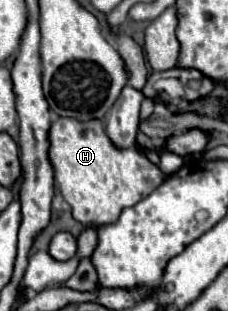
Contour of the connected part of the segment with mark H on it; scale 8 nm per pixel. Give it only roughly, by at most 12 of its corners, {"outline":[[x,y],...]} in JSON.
{"outline":[[102,120],[52,122],[48,158],[72,216],[114,222],[164,180]]}

